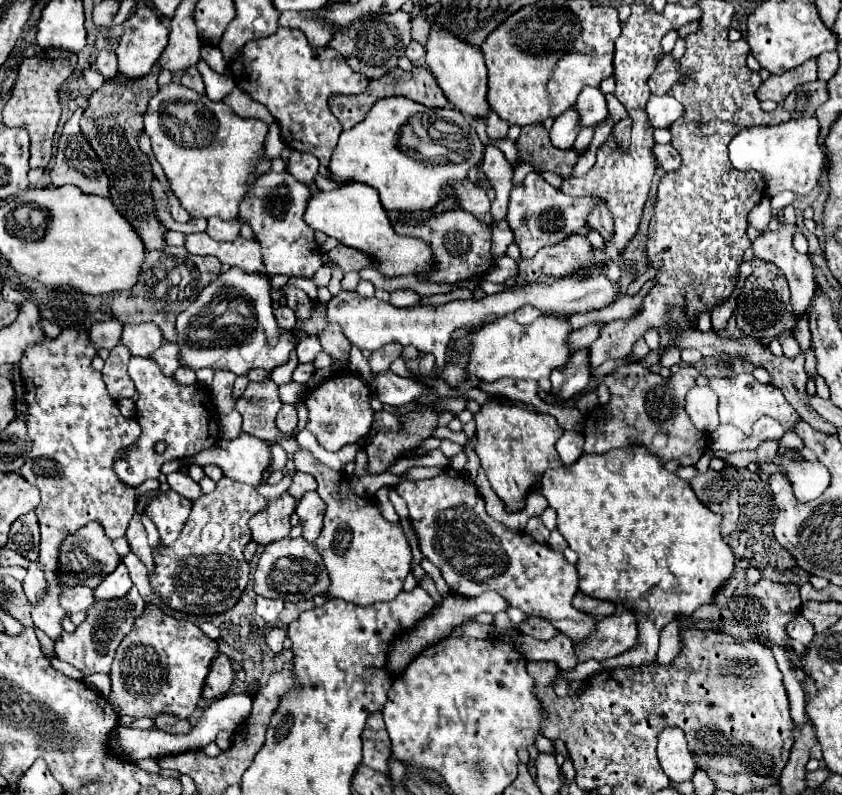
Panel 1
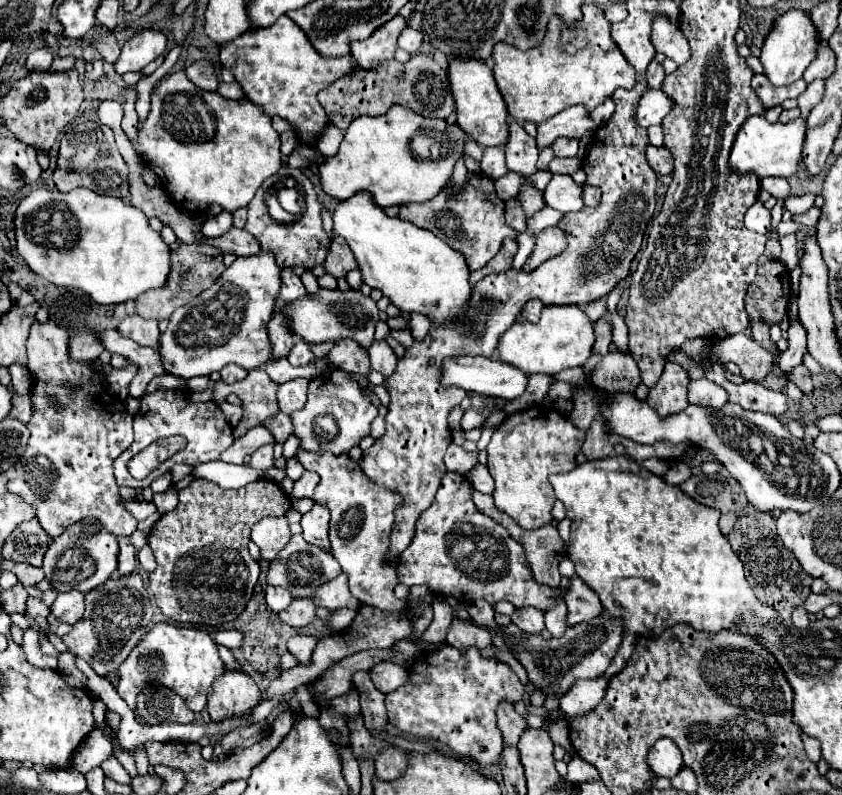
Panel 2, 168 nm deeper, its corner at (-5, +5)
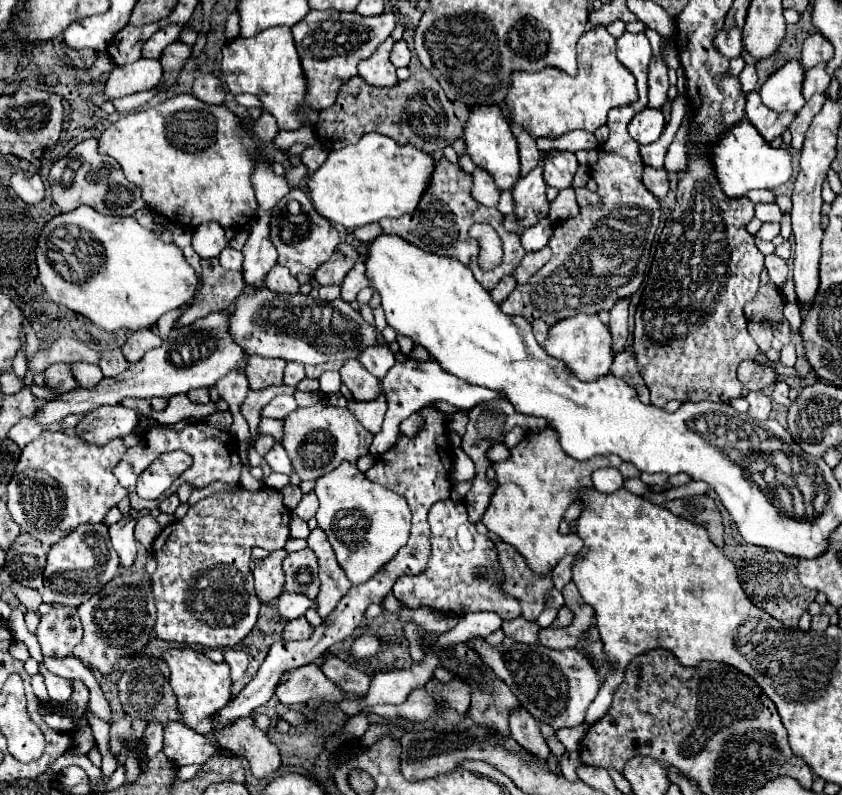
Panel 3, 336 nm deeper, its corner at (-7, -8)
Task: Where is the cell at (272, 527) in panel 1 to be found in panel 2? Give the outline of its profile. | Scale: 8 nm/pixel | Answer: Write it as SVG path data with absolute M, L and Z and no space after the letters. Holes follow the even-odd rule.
M286 517L262 519L252 527L252 541L260 547L260 561L272 563L282 551L282 547L290 541L290 529Z

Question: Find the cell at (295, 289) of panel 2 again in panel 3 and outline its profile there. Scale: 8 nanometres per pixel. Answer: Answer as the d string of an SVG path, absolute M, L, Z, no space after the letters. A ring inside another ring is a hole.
M274 266L266 276L266 288L276 294L296 294L300 284L284 266Z

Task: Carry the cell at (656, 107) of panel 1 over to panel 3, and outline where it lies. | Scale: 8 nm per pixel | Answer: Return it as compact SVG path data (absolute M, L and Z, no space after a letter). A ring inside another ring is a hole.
M648 106L632 118L632 122L628 124L628 132L638 144L652 144L660 138L664 124L666 120L662 110Z

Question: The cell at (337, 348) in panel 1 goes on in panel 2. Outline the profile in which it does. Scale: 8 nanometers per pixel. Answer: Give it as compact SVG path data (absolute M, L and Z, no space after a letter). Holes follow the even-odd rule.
M342 339L334 345L334 349L328 355L330 363L336 369L348 371L348 373L358 373L358 375L368 375L370 371L370 359L366 349L362 349L354 339Z

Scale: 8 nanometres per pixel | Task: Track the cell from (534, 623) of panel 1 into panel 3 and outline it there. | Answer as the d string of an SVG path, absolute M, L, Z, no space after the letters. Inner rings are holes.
M522 616L516 620L508 620L502 624L502 630L508 638L516 640L516 642L526 642L526 644L536 644L538 642L538 632L540 626L536 622L524 620Z

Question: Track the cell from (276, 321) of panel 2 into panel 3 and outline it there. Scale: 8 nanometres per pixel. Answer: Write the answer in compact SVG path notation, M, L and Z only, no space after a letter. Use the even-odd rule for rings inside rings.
M250 356L248 366L246 366L246 376L250 382L252 390L262 390L272 384L282 384L286 360L280 358L260 358L260 356Z

